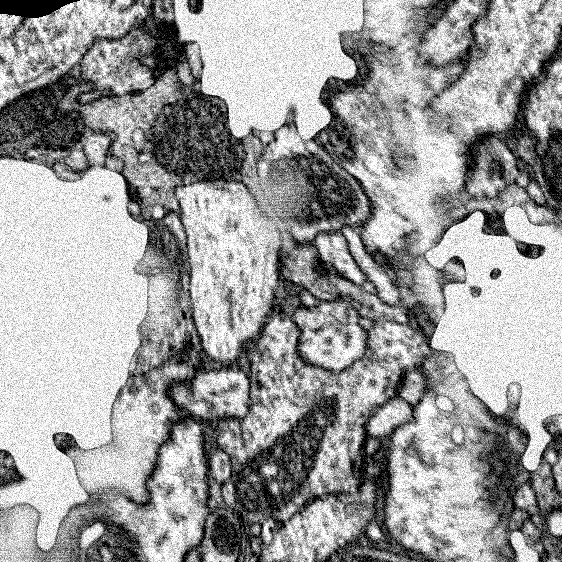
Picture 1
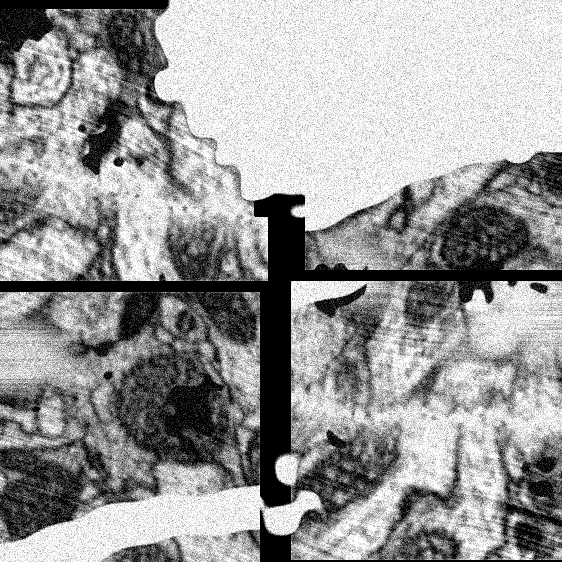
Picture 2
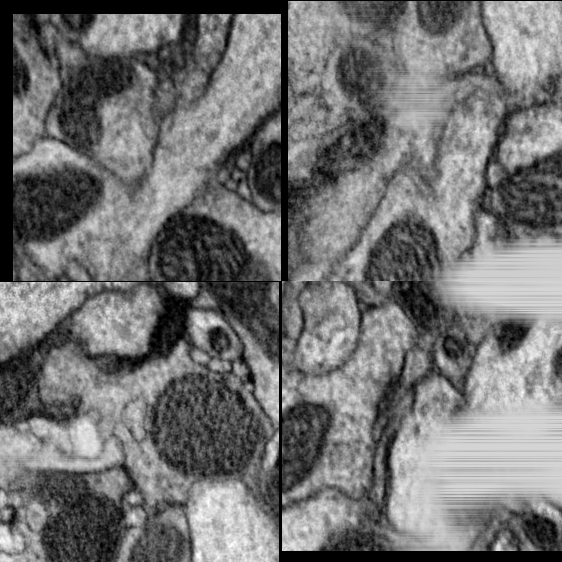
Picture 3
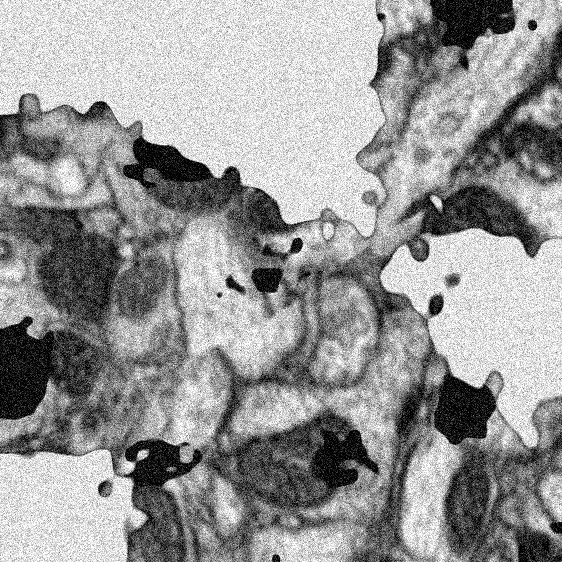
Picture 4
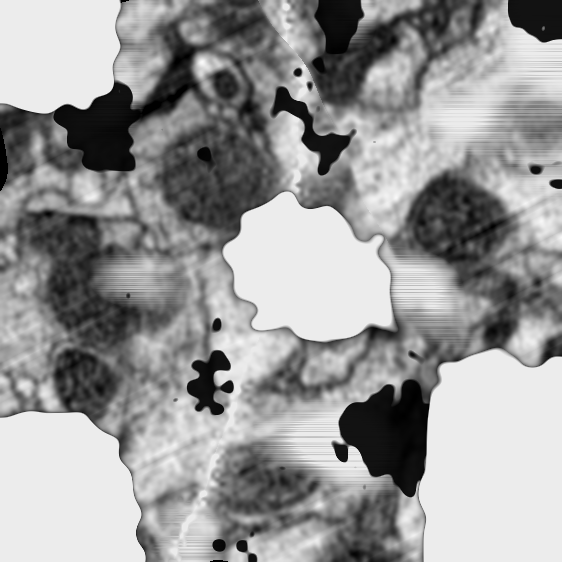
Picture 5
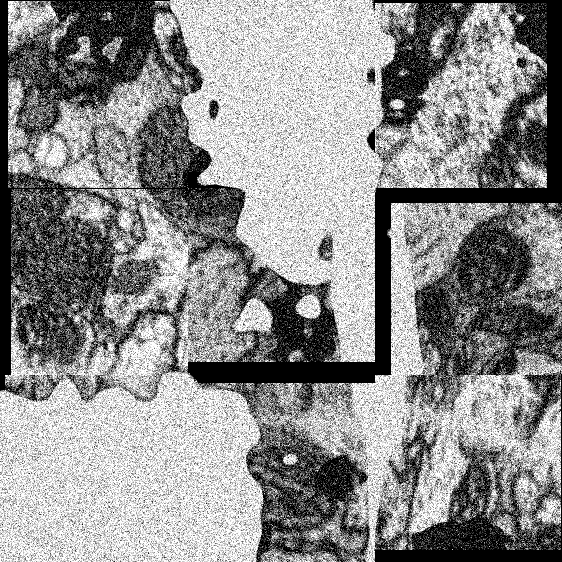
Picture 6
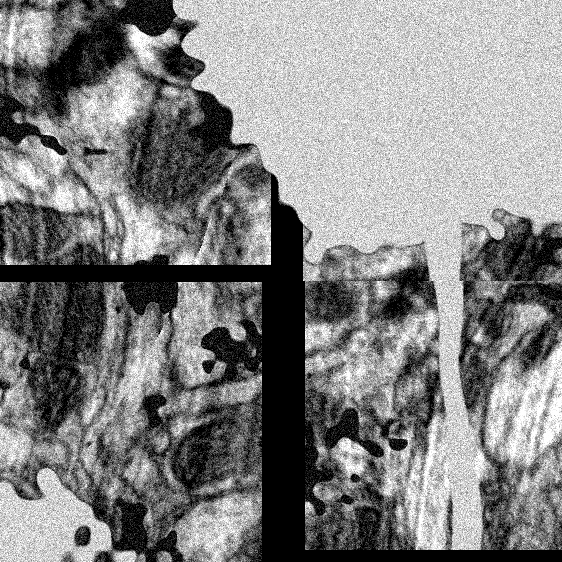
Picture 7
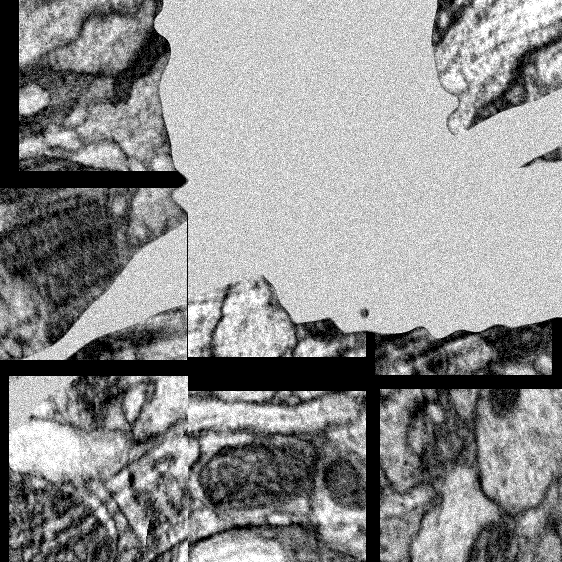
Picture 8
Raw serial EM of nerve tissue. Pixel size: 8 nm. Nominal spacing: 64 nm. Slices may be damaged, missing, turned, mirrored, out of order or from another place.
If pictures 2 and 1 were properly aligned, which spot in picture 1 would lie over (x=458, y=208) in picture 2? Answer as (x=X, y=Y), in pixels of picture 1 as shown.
(x=449, y=209)

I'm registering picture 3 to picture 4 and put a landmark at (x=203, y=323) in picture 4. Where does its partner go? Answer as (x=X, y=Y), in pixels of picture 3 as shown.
(x=512, y=32)

